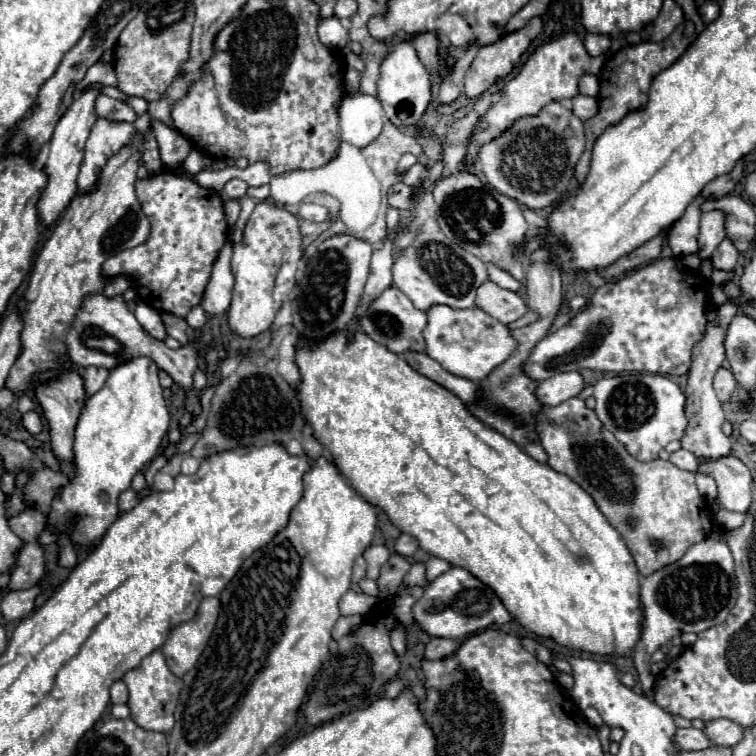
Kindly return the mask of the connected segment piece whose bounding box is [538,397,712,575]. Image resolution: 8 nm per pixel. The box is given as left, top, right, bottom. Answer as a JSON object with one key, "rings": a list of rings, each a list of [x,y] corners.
{"rings":[[[572,397],[556,407],[544,407],[538,415],[538,433],[540,443],[548,453],[548,465],[558,473],[568,475],[594,499],[598,509],[624,539],[640,575],[650,575],[660,567],[676,563],[688,547],[704,541],[712,533],[712,509],[708,509],[706,515],[706,501],[702,501],[702,495],[694,483],[696,473],[678,469],[664,459],[654,459],[648,463],[634,459],[626,447],[600,423],[594,409],[588,409],[580,397]]]}

